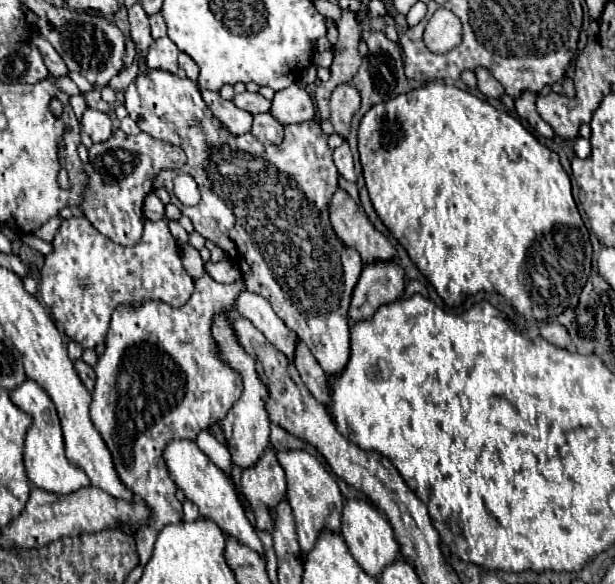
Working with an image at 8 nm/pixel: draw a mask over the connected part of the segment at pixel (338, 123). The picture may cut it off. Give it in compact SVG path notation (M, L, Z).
M350 83L338 85L334 89L334 93L332 93L330 109L332 109L330 121L332 121L334 129L336 129L336 133L346 139L348 133L350 133L352 117L360 109L360 95L358 95L358 91Z

